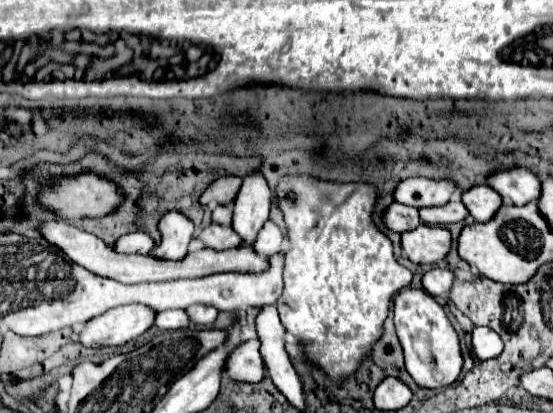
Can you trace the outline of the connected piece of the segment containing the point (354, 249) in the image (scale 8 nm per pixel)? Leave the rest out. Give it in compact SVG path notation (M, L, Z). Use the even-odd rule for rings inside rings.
M290 174L278 180L274 196L276 206L284 216L290 242L284 258L284 292L278 300L280 320L288 332L300 338L310 362L318 364L332 380L344 380L358 370L372 344L380 340L390 302L402 288L410 286L412 272L398 264L390 238L380 232L372 220L378 202L378 190L372 184L344 184L318 180L306 174Z

